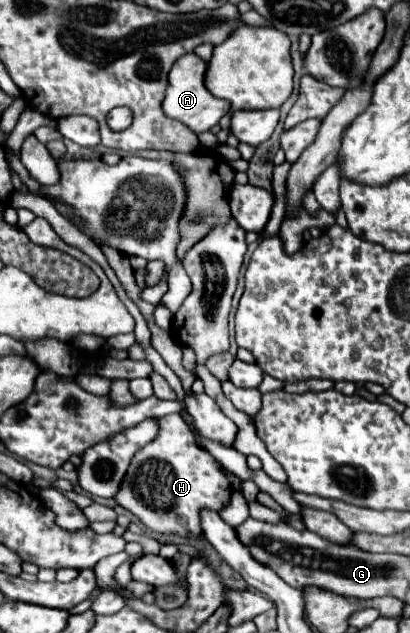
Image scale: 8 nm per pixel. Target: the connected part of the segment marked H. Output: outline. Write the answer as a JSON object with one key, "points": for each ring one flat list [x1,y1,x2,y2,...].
{"points":[[178,413,160,417,158,423,158,437,134,455,114,499,154,533,204,539,200,527,202,509,226,509,226,503,232,499,232,487,220,471,218,461,194,443,192,431]]}

